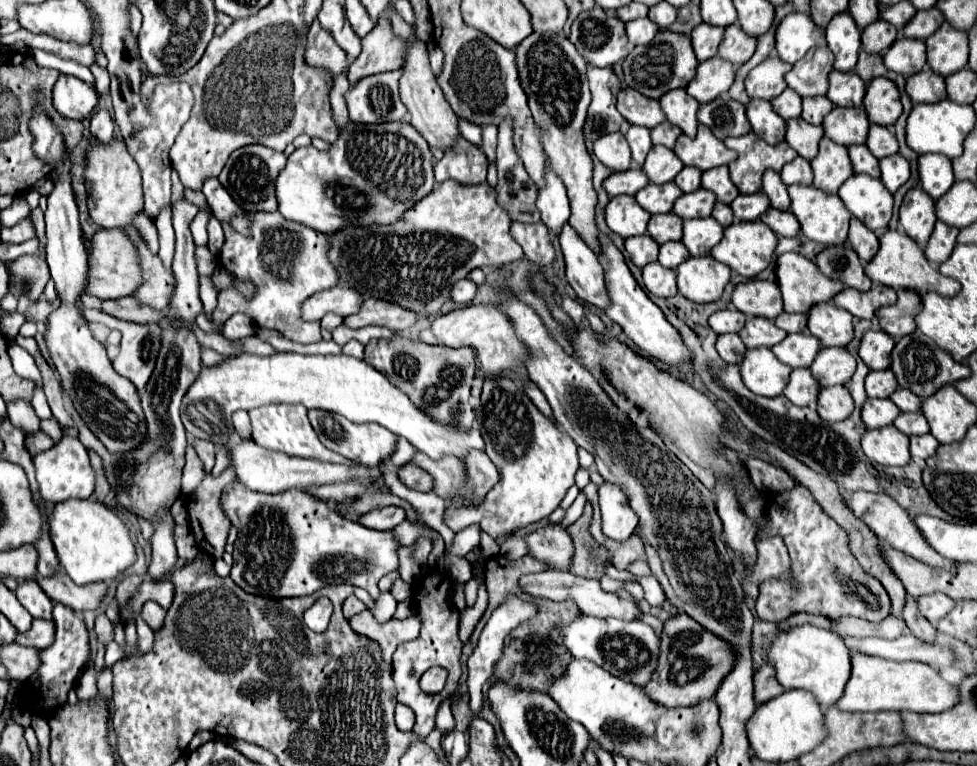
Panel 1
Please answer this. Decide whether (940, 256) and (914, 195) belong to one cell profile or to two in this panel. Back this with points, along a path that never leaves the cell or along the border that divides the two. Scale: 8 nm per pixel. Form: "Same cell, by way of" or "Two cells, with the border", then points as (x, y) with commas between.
Two cells, with the border (923, 249), (925, 248), (925, 246), (927, 246), (927, 242), (929, 241), (932, 231), (934, 230), (937, 220)

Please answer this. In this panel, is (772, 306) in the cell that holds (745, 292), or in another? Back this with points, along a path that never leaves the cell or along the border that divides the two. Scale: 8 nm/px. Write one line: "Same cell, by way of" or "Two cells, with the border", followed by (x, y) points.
Same cell, by way of (759, 303)

